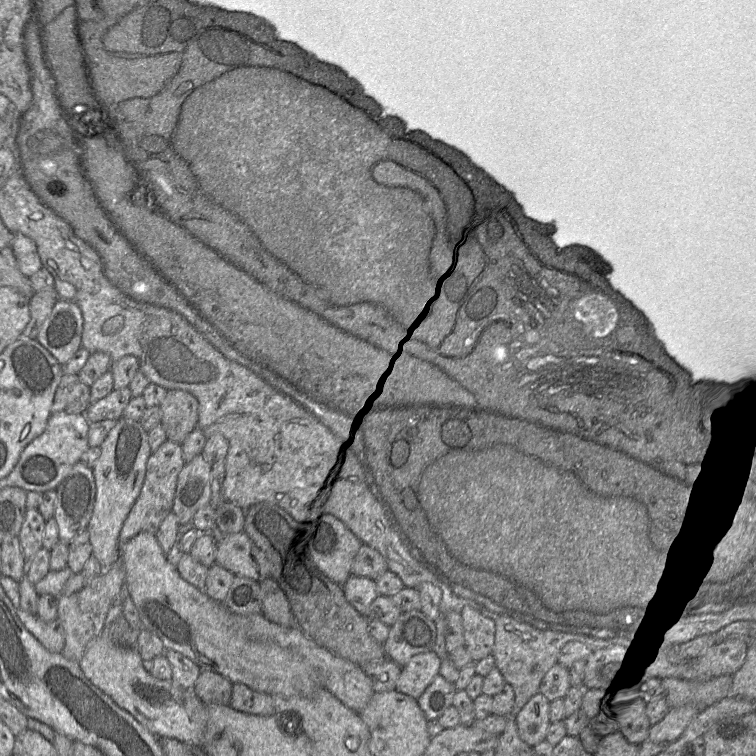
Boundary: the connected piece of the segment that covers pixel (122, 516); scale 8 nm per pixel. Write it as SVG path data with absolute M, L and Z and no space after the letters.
M117 420L100 446L101 454L93 466L96 495L93 513L88 523L92 554L103 570L110 569L120 559L119 535L133 504L141 491L151 448L146 432L139 421Z

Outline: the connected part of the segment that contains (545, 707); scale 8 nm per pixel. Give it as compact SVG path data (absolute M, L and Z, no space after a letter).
M539 692L513 715L520 738L532 747L545 740L551 724L549 715L550 701Z

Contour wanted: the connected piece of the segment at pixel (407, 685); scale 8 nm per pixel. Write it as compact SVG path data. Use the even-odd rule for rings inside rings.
M433 651L413 656L402 667L395 691L418 699L439 674L442 659Z

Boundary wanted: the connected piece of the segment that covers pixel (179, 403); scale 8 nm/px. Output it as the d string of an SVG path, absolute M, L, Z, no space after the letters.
M167 390L159 408L161 425L166 432L167 439L181 445L197 427L197 399L184 390Z

